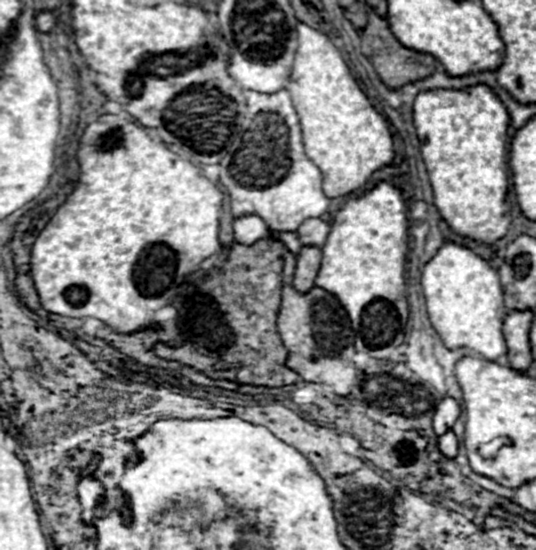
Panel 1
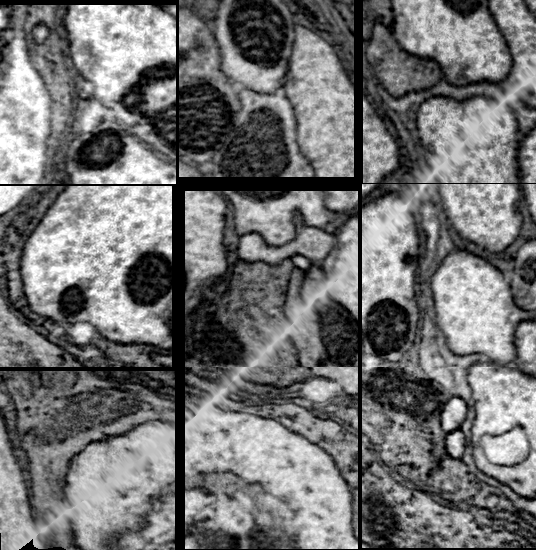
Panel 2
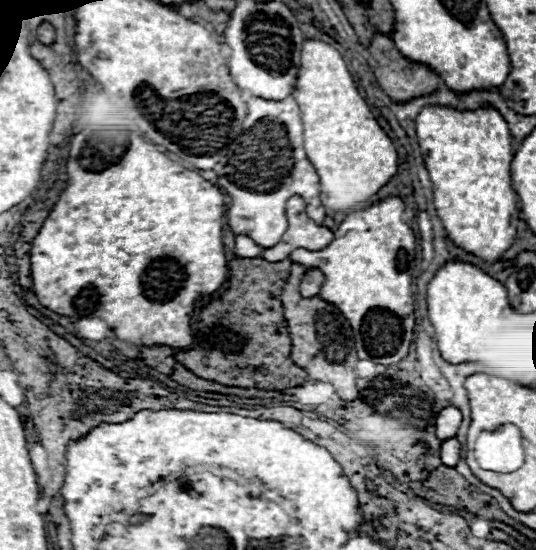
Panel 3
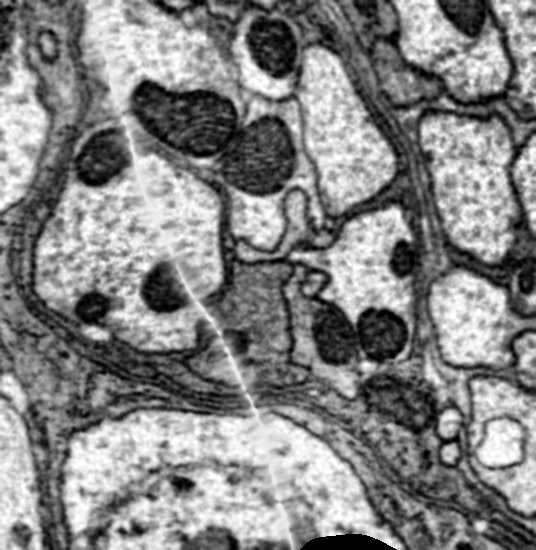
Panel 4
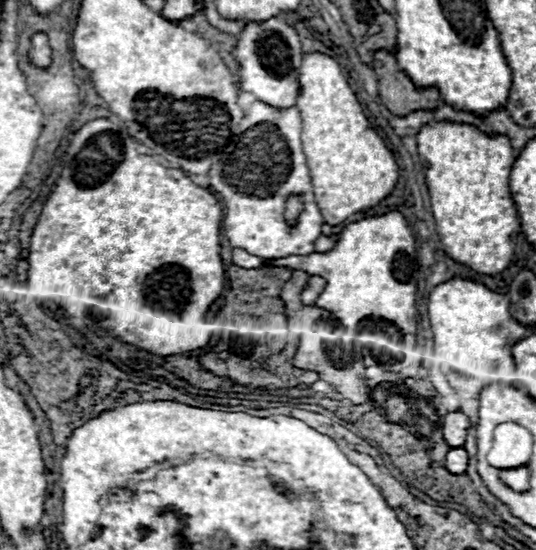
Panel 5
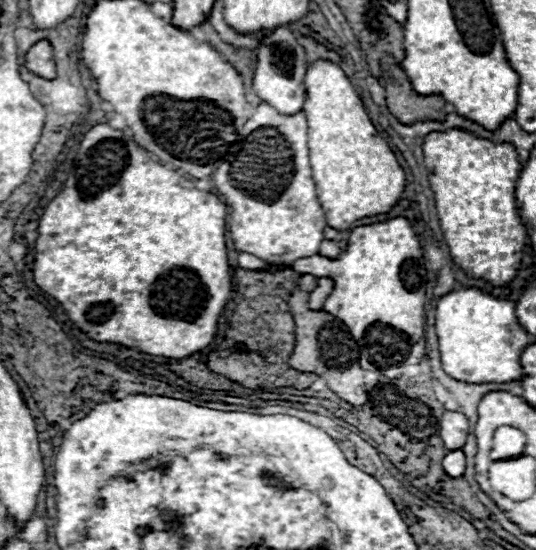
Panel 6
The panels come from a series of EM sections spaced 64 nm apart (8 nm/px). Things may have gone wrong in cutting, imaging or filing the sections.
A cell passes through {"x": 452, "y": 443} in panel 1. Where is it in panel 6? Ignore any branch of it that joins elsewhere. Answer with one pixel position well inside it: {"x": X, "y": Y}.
{"x": 455, "y": 464}

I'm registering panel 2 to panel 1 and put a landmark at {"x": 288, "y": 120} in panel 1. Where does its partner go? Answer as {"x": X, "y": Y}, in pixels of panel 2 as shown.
{"x": 282, "y": 116}

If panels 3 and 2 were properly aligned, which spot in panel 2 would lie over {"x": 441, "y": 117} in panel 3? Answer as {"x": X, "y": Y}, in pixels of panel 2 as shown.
{"x": 444, "y": 118}

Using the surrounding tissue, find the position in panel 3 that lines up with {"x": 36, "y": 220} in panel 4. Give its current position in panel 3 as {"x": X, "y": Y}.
{"x": 35, "y": 217}

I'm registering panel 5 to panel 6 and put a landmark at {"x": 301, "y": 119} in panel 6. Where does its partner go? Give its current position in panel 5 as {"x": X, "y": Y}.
{"x": 297, "y": 118}

